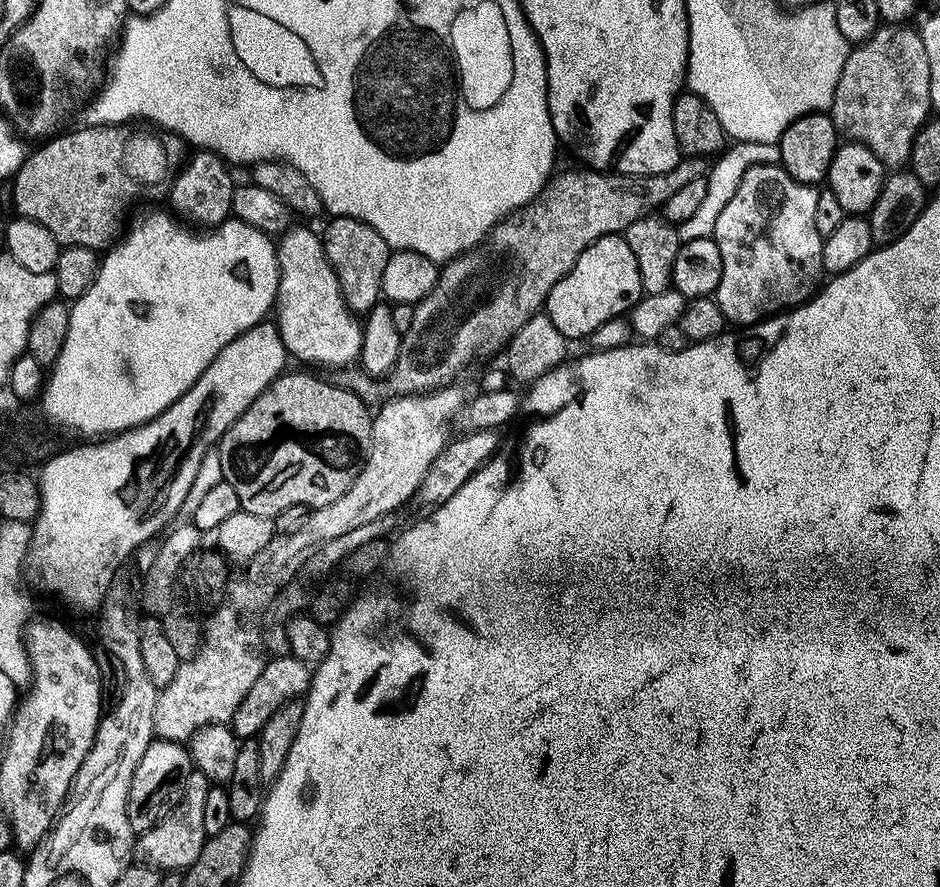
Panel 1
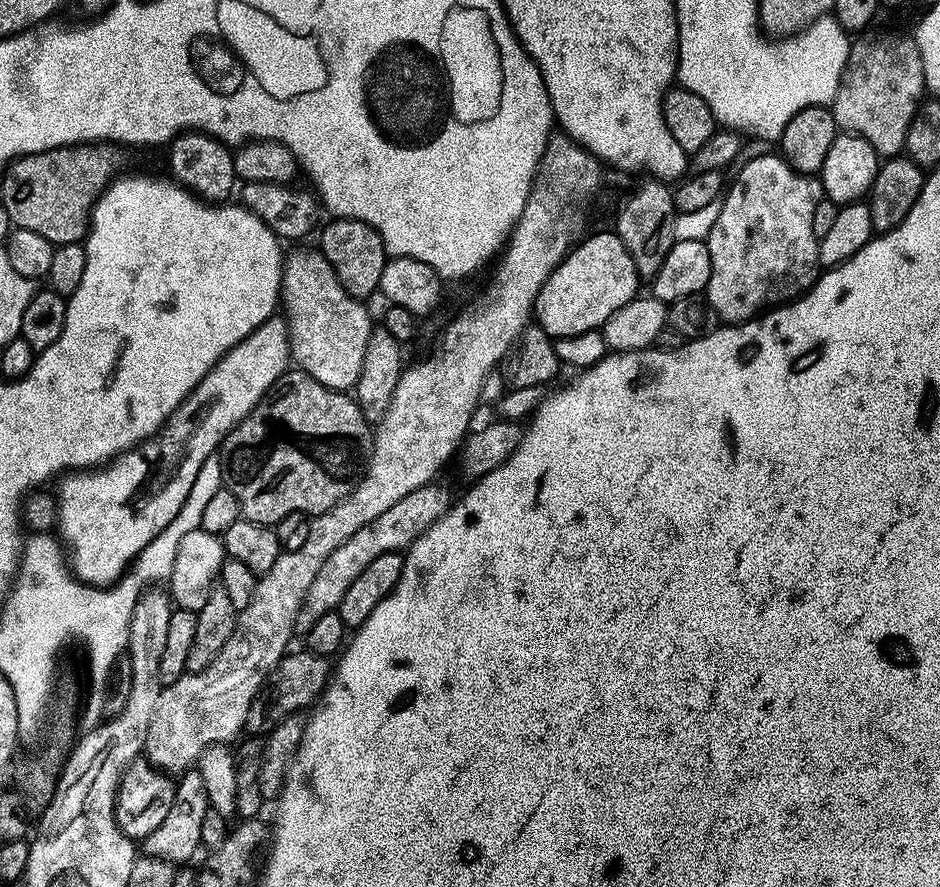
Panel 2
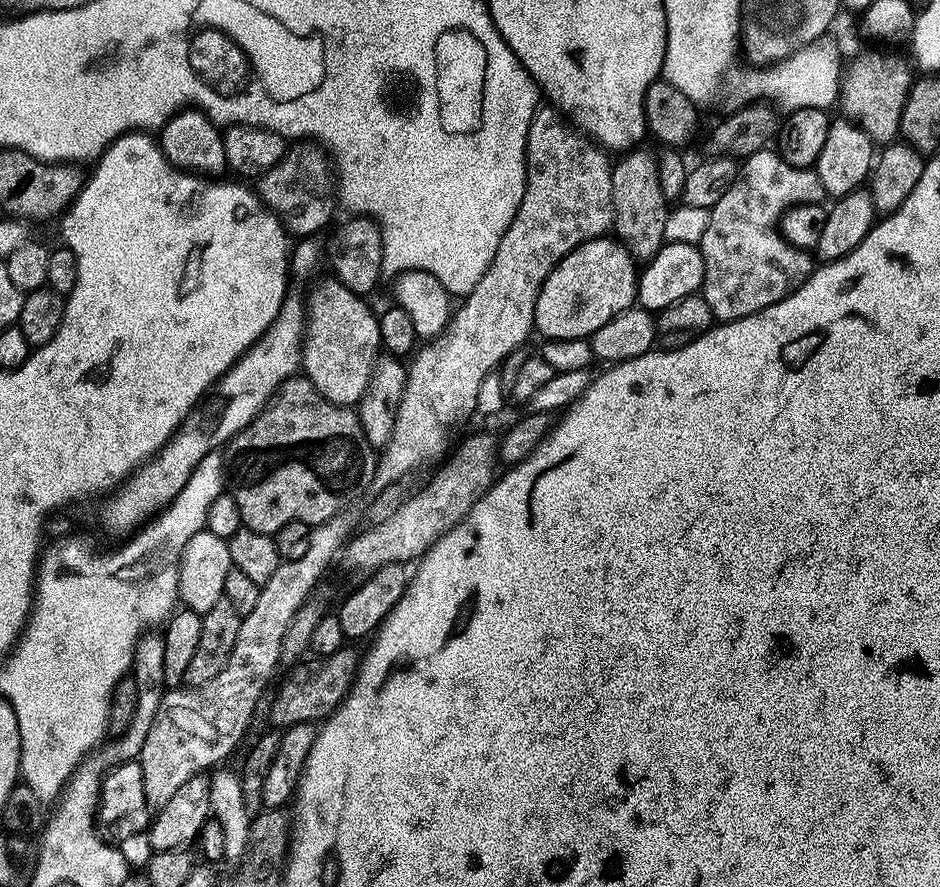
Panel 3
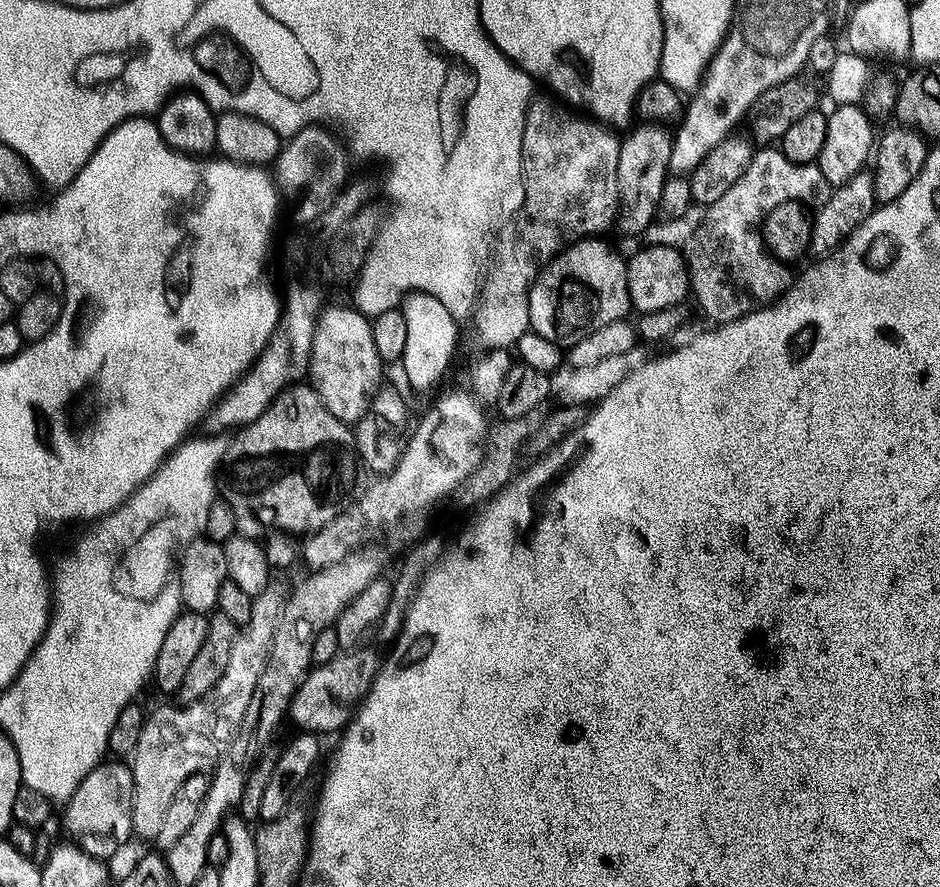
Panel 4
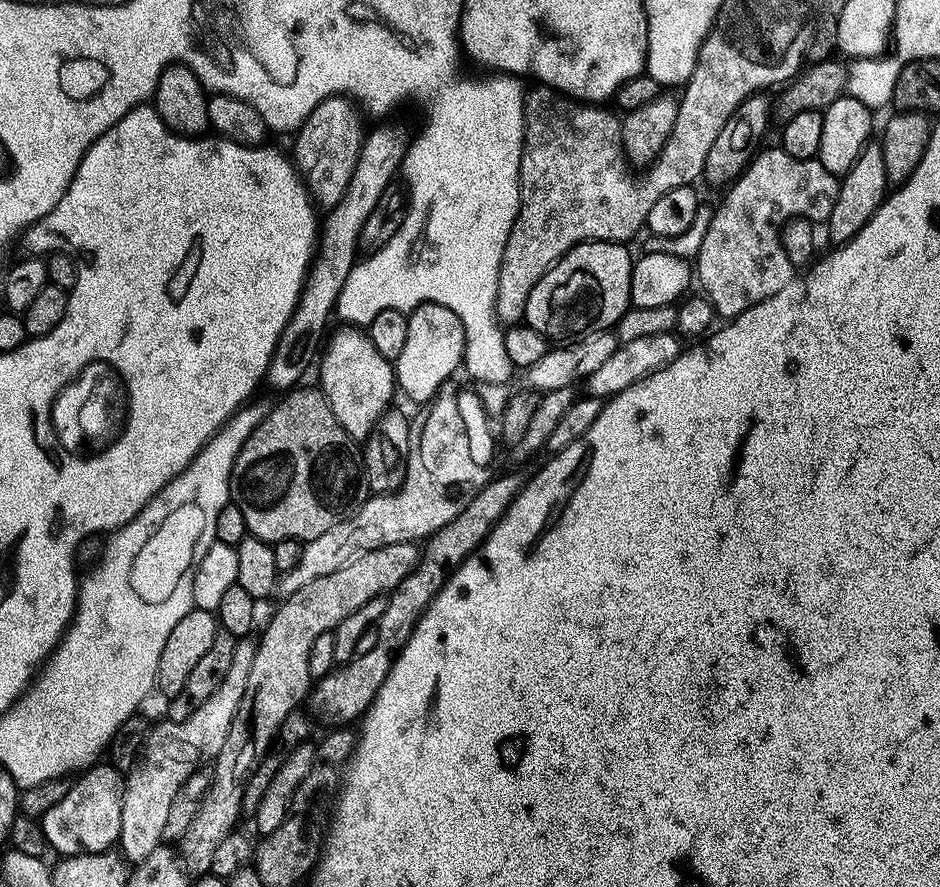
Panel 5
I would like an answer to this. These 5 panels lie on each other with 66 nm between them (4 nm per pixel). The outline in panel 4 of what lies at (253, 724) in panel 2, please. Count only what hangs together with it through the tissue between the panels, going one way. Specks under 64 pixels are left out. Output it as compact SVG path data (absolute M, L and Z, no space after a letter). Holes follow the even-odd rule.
M363 648L341 651L330 658L330 662L308 669L308 677L298 686L287 714L287 719L293 720L300 732L339 733L347 728L363 702L364 695L370 690L382 663L381 653L376 653L372 648Z

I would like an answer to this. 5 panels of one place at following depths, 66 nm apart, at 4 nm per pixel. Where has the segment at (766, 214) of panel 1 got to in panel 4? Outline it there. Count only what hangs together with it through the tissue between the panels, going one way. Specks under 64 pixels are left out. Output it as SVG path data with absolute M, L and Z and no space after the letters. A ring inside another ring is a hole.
M764 146L753 151L752 161L746 172L718 202L706 208L706 215L702 220L704 257L700 260L700 273L697 271L694 276L694 297L696 296L701 310L712 322L729 324L731 320L742 318L757 308L772 303L785 287L785 265L772 254L748 256L752 248L740 241L736 227L739 224L759 225L765 215L773 208L782 206L782 202L798 202L807 204L809 209L818 210L826 202L830 202L833 187L833 184L826 182L822 170L815 163L790 162L790 158L783 156L776 146ZM728 256L733 256L736 260L731 260ZM748 268L760 277L748 276Z

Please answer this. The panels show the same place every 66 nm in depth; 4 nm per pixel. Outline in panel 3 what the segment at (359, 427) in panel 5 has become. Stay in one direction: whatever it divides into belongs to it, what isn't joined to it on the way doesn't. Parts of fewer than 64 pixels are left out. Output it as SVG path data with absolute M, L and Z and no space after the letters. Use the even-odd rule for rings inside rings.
M327 278L306 296L308 319L304 326L304 363L303 375L331 404L345 406L359 405L362 394L376 368L376 362L382 352L380 342L379 319L368 309L368 300L355 296L346 286L342 286L335 278Z

